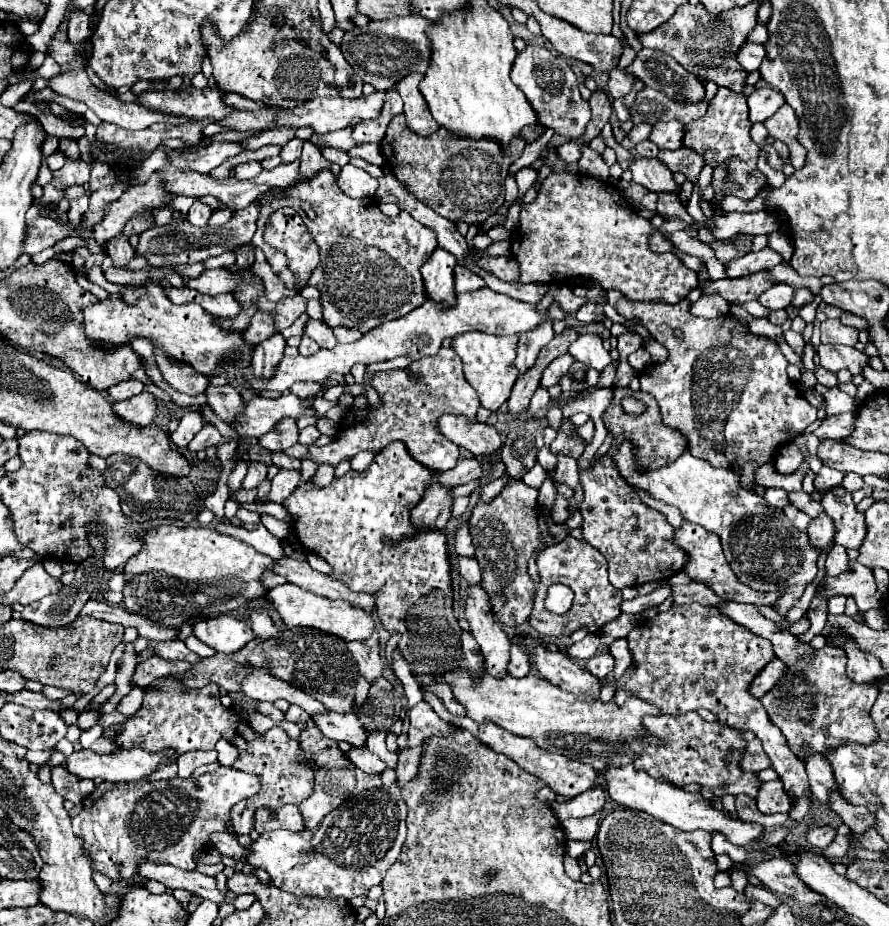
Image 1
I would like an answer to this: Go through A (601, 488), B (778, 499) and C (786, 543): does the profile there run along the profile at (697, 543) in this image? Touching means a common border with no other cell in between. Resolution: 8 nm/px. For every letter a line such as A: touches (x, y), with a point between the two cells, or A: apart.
A: touches (681, 548)
B: apart
C: touches (729, 563)

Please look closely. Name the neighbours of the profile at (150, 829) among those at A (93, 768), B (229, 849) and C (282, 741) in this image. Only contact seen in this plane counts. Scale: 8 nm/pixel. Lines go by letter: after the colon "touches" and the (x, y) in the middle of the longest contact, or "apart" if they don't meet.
A: touches (124, 781)
B: touches (216, 833)
C: touches (242, 798)

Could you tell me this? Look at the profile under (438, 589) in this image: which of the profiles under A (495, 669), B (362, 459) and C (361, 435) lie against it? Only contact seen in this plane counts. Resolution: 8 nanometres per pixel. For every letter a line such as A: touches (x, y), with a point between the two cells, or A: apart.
A: touches (479, 648)
B: touches (366, 468)
C: touches (409, 454)

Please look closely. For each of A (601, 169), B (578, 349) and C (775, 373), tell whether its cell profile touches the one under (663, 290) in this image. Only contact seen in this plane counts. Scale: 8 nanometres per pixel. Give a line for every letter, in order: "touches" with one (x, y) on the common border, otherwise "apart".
A: touches (593, 176)
B: apart
C: touches (655, 302)

